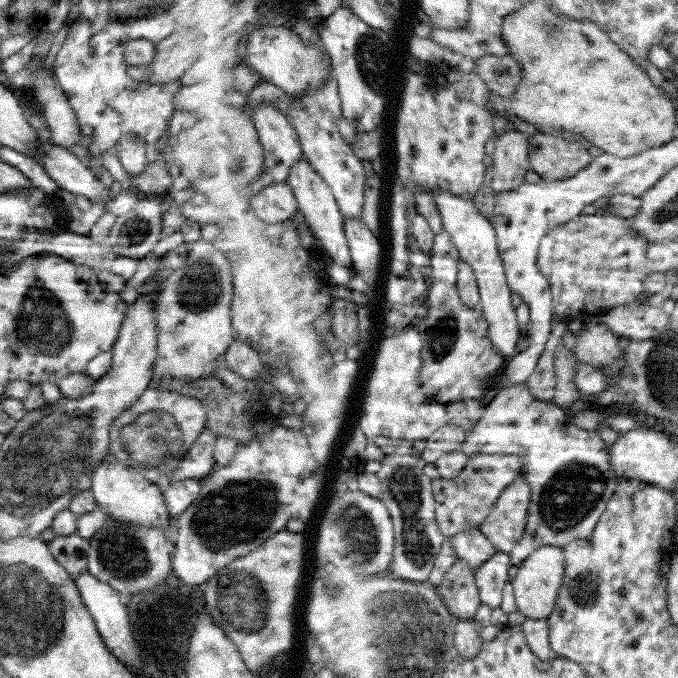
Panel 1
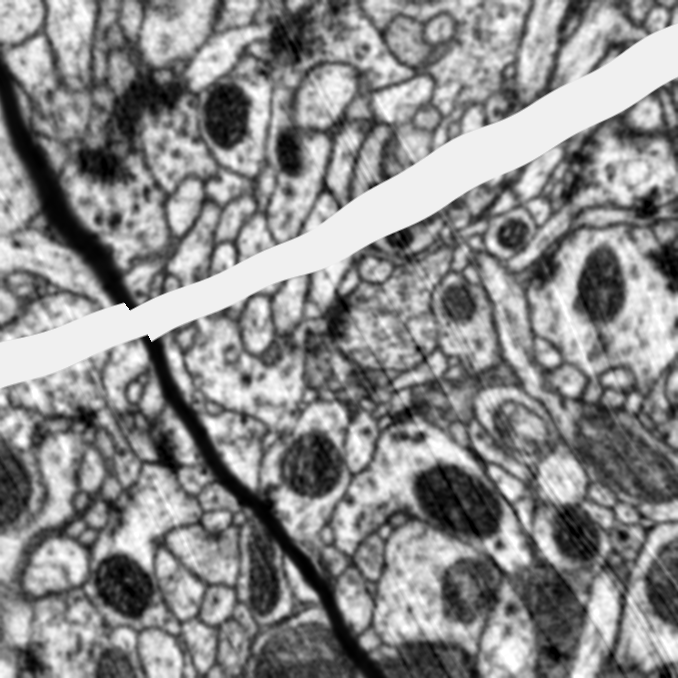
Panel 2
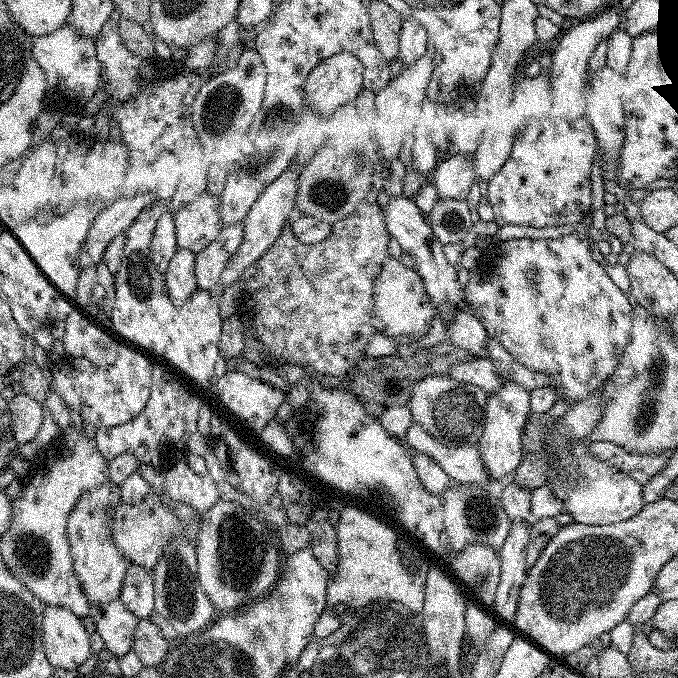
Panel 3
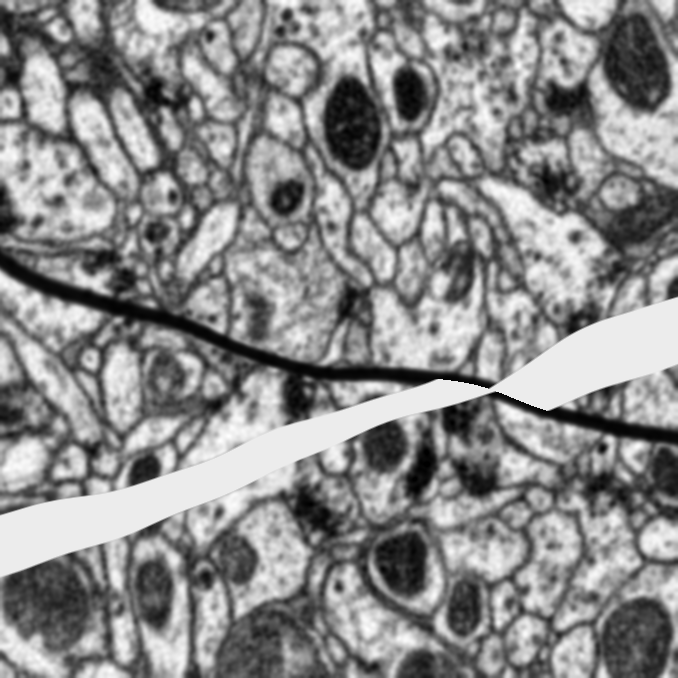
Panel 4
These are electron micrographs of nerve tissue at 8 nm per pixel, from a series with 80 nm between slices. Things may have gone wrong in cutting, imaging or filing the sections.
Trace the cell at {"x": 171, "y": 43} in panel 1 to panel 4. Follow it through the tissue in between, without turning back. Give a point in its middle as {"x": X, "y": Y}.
{"x": 247, "y": 19}

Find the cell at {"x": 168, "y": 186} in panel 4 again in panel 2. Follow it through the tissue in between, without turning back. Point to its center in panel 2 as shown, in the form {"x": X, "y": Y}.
{"x": 531, "y": 182}

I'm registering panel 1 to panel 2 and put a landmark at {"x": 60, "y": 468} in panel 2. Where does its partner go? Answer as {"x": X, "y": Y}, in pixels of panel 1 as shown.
{"x": 613, "y": 368}

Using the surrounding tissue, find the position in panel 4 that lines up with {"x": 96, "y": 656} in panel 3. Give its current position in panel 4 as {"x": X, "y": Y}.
{"x": 543, "y": 672}

